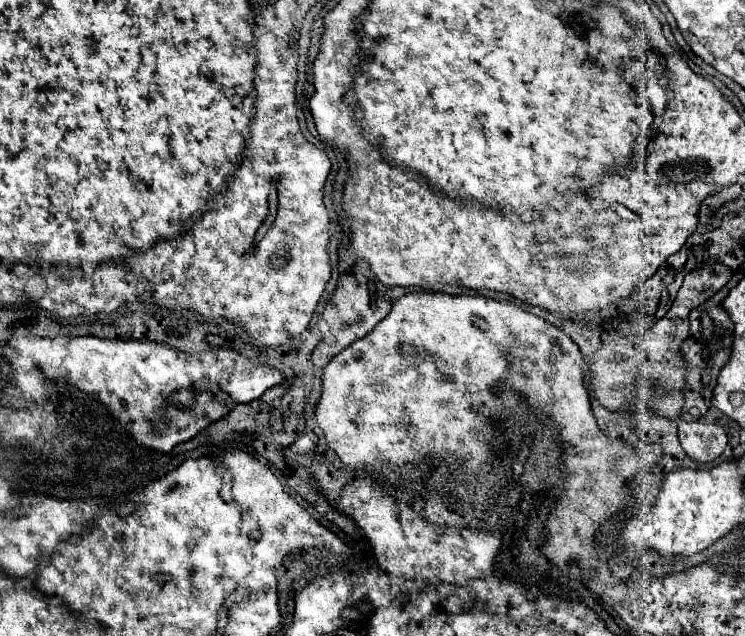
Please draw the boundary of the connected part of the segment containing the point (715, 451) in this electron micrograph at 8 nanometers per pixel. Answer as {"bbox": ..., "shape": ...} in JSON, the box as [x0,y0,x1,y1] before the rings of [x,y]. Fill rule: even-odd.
{"bbox":[678,420,728,462],"shape":[[[680,420],[678,438],[684,452],[696,462],[716,460],[728,444],[726,432],[720,424],[700,424]]]}

